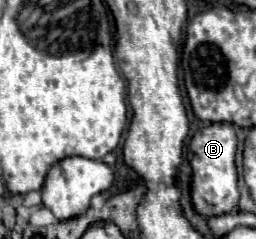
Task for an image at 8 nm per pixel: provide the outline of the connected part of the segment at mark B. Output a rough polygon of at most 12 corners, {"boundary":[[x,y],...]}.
{"boundary":[[198,130],[188,146],[192,204],[202,216],[240,198],[236,130]]}

